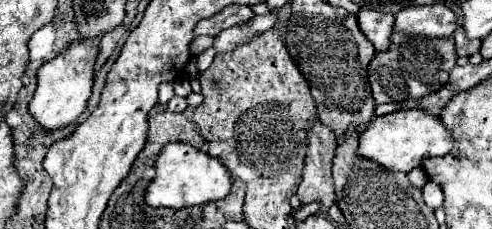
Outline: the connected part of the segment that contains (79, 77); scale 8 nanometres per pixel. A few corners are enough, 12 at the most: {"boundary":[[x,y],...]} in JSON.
{"boundary":[[98,37],[38,69],[28,111],[46,131],[74,123],[92,91]]}

